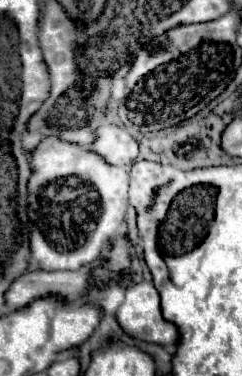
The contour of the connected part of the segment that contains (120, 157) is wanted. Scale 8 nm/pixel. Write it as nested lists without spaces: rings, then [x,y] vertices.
[[[105,124],[97,130],[97,140],[91,144],[91,150],[101,154],[109,164],[115,166],[133,164],[139,154],[139,146],[133,136],[113,124]]]

